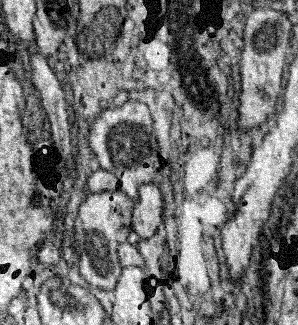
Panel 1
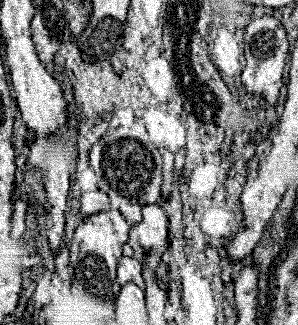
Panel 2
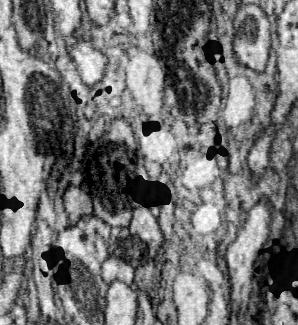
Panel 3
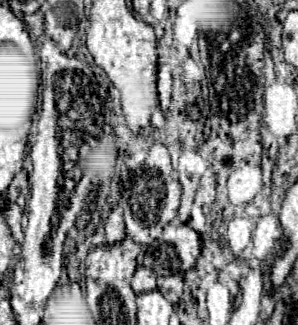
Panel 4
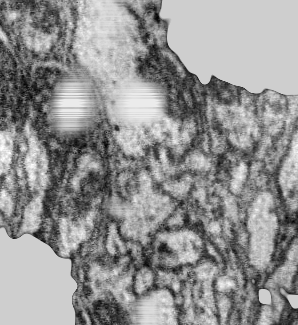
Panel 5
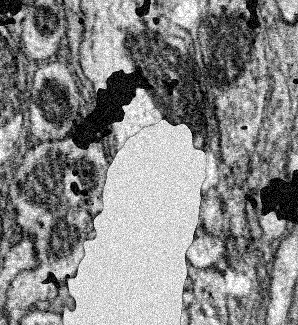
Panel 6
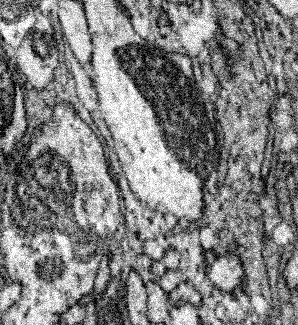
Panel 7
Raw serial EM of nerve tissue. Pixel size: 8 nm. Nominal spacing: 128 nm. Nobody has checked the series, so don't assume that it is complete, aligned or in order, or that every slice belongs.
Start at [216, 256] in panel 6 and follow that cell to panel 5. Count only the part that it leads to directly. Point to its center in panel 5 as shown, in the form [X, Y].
[172, 247]

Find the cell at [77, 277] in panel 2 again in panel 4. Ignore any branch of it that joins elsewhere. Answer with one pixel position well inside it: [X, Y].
[113, 303]

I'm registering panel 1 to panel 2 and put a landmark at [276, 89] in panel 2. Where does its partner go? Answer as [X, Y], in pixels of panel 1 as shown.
[281, 72]

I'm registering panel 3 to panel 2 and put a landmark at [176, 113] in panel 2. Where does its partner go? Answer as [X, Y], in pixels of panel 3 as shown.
[158, 108]

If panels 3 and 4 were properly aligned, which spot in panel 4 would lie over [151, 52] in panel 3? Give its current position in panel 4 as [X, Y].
[188, 62]

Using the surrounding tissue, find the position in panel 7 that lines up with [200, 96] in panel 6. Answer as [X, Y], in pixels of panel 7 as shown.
[198, 113]

